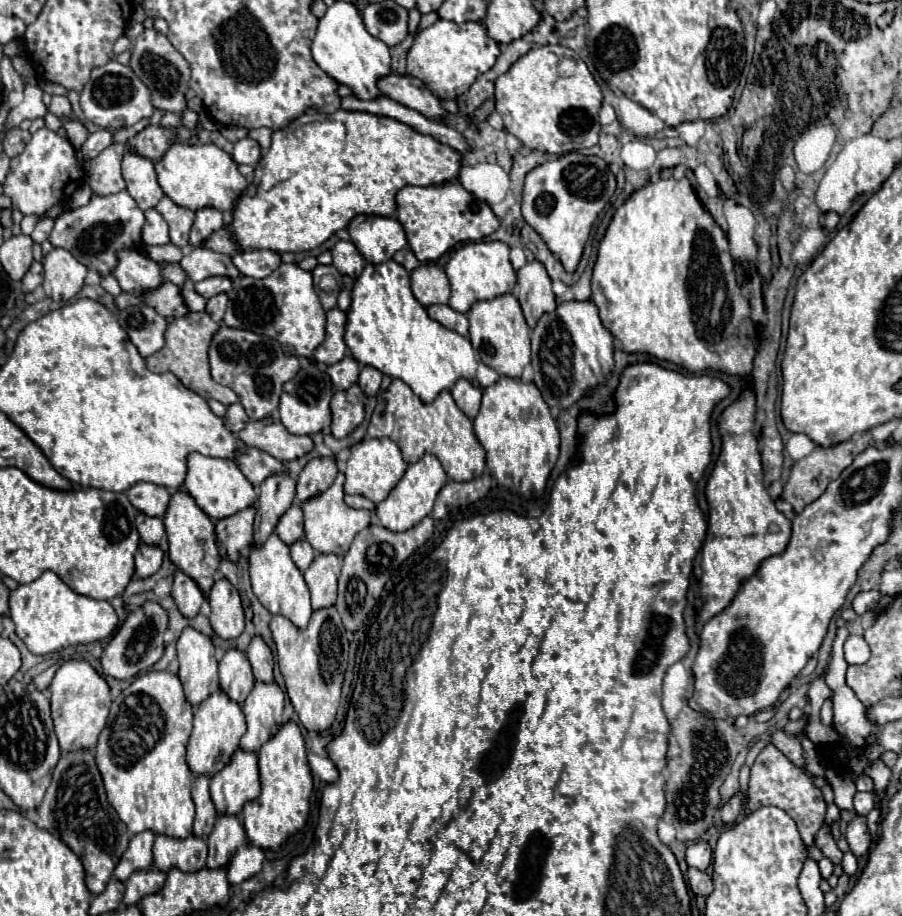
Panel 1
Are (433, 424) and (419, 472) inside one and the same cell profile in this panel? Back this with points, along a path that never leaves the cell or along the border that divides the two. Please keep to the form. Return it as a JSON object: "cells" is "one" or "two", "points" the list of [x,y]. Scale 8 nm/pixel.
{"cells":"two","points":[[408,465],[418,462],[425,454],[432,454],[441,462],[443,470],[447,473],[448,480]]}

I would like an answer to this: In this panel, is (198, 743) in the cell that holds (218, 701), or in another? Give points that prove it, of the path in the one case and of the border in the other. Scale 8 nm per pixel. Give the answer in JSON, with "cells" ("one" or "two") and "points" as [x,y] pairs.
{"cells":"one","points":[[207,720]]}

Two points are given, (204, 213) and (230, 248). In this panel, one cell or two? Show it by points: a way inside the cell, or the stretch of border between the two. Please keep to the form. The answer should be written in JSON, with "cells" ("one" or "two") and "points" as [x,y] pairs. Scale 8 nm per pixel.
{"cells":"two","points":[[202,247],[202,243],[213,232],[219,231],[221,228],[224,228],[225,226]]}

